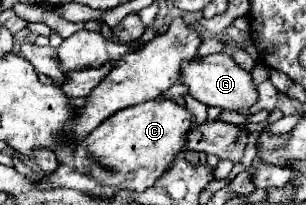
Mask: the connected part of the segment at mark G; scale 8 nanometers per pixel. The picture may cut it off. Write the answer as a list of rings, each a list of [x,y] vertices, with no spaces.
[[[210,54],[204,58],[192,58],[184,60],[180,68],[180,82],[188,86],[188,92],[192,98],[206,106],[216,106],[222,110],[236,110],[242,114],[248,114],[248,108],[256,102],[256,88],[252,84],[250,72],[242,70],[232,56],[228,54]]]

